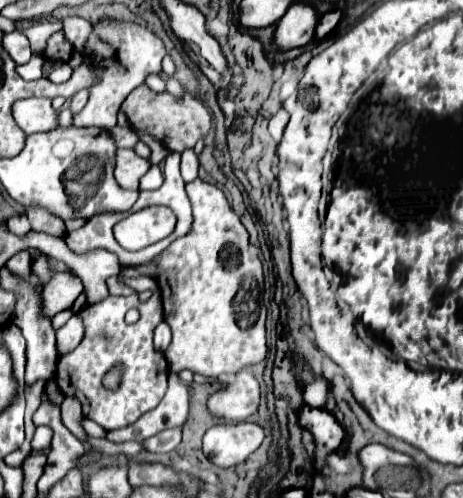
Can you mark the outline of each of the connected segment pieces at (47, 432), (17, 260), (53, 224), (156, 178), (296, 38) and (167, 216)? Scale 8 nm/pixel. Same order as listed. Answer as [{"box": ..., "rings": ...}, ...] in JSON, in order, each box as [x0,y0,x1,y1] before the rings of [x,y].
[{"box":[32,426,52,452],"rings":[[[38,426],[38,428],[36,428],[36,434],[34,434],[34,438],[32,438],[32,450],[34,450],[34,452],[40,452],[40,450],[48,448],[50,442],[52,442],[52,428],[48,428],[48,426]]]},{"box":[8,252,32,276],"rings":[[[16,252],[16,254],[8,260],[8,268],[14,270],[14,272],[18,272],[18,274],[22,274],[22,276],[26,276],[26,274],[30,272],[30,266],[32,266],[32,262],[30,262],[28,252]]]},{"box":[26,210,66,238],"rings":[[[26,210],[26,216],[34,232],[44,232],[56,238],[62,238],[62,234],[66,234],[64,222],[52,214],[46,214],[46,210]]]},{"box":[140,166,162,190],"rings":[[[152,166],[140,180],[140,190],[154,190],[162,186],[162,172],[158,166]]]},{"box":[272,4,318,50],"rings":[[[292,4],[288,12],[278,20],[272,42],[278,50],[292,50],[306,46],[314,38],[318,16],[308,4]]]},{"box":[116,206,176,250],"rings":[[[164,206],[144,208],[116,224],[116,240],[126,250],[146,248],[172,234],[176,226],[174,218],[176,216],[172,214],[172,210]]]}]

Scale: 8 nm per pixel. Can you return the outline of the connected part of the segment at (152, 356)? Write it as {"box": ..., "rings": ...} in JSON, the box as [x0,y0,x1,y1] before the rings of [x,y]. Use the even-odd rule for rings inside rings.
{"box":[54,294,168,432],"rings":[[[138,294],[132,296],[108,296],[96,304],[84,306],[78,316],[84,324],[82,342],[68,354],[58,358],[54,380],[64,396],[78,398],[82,404],[82,414],[96,424],[100,424],[106,432],[124,428],[134,424],[142,414],[156,408],[168,387],[168,364],[164,354],[154,348],[152,332],[164,320],[162,316],[162,298],[160,294],[152,294],[148,302],[140,302]],[[130,308],[140,310],[140,322],[126,324],[124,316]],[[114,362],[126,364],[124,382],[116,392],[108,392],[102,388],[102,376],[114,366]]]}

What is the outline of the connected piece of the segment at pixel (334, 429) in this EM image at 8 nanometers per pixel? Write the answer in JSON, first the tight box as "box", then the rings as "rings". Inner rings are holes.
{"box":[298,404,346,456],"rings":[[[304,404],[298,414],[298,424],[312,434],[316,446],[314,456],[326,456],[334,452],[346,438],[346,432],[336,422],[336,418],[322,408],[312,408]]]}

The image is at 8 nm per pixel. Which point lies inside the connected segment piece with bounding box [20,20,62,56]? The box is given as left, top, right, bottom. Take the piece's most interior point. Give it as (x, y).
(37, 33)

